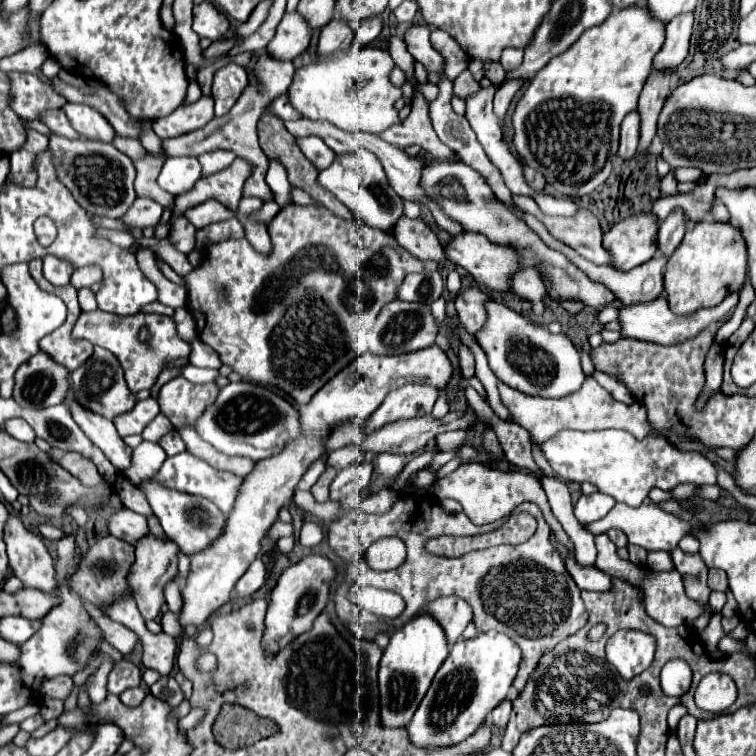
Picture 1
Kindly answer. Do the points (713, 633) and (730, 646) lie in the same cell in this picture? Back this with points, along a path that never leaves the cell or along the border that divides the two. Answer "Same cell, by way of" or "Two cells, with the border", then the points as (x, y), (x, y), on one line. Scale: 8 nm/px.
Two cells, with the border (718, 653), (718, 642), (720, 641), (720, 638), (722, 638), (722, 636), (725, 635)

